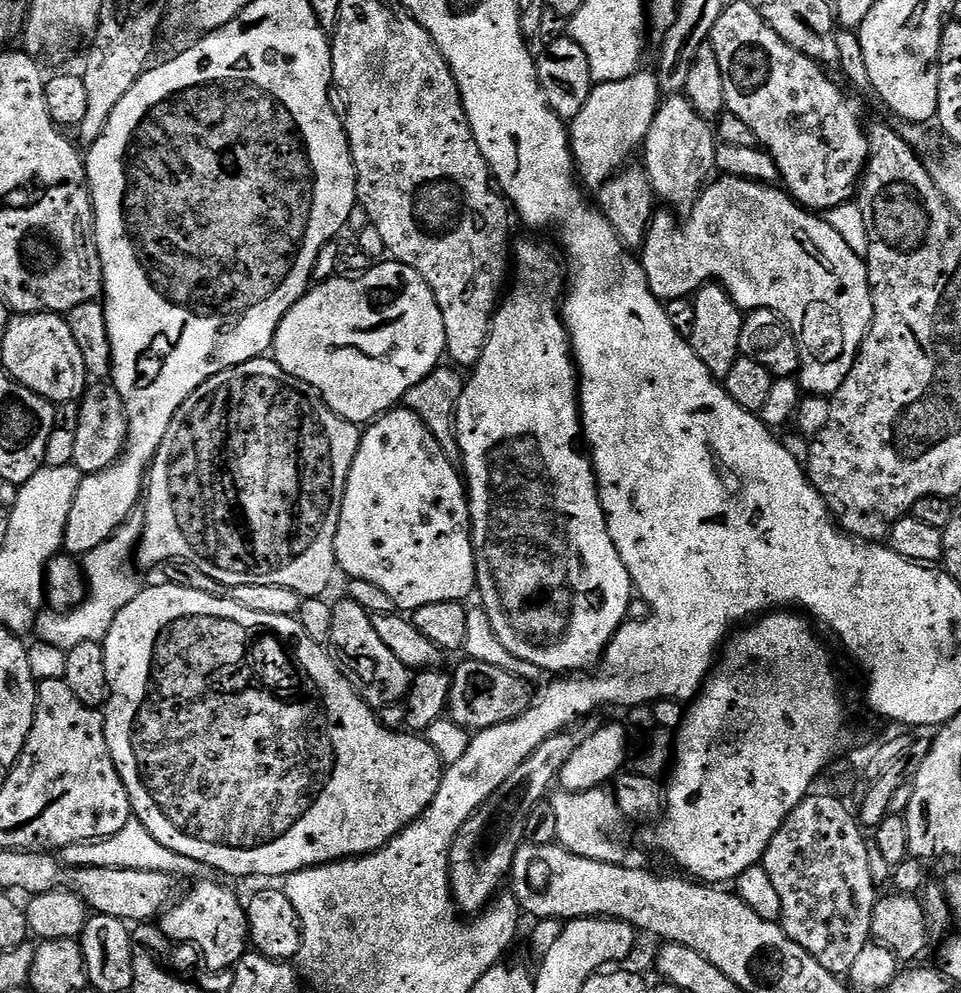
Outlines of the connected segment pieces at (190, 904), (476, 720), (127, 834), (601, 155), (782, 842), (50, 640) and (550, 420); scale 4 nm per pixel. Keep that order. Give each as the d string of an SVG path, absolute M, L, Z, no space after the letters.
M208 879L193 883L196 885L181 898L180 904L179 900L173 903L159 917L158 927L167 940L177 945L193 944L194 947L201 948L212 959L213 969L228 970L249 951L248 913L242 900L230 889Z
M464 658L464 661L450 672L447 719L467 730L479 730L510 722L523 714L534 699L533 693L528 693L524 683L521 677L505 671L504 668Z
M135 818L128 820L126 826L122 826L122 830L118 830L118 834L108 836L105 840L94 840L87 844L71 844L59 849L58 859L65 866L99 866L101 868L113 868L114 870L166 872L176 878L179 878L179 876L196 876L192 878L200 878L206 872L206 865L202 862L198 862L194 858L186 858L182 854L178 854L174 850L162 846L162 842L158 842L158 838L154 838L154 834L150 834L150 830L146 830L146 826L142 826L142 822Z
M641 70L630 78L593 87L586 106L570 121L572 159L585 189L599 189L631 161L628 159L635 152L637 155L641 151L661 103L660 77L655 71Z
M810 794L782 822L778 834L770 842L763 858L766 874L778 890L778 898L782 901L782 914L778 921L785 934L806 954L818 958L821 966L826 966L835 976L843 977L851 973L854 961L862 946L872 939L872 915L878 899L876 880L872 877L872 860L868 857L870 844L864 841L865 833L858 823L857 817L836 796L816 796Z
M133 514L128 521L115 532L102 546L90 550L82 560L82 571L86 581L84 601L68 612L44 610L37 615L34 632L37 632L39 643L49 644L63 650L80 646L82 642L99 644L106 638L110 626L114 626L114 618L142 591L142 583L132 573L128 563L133 563L134 553L140 542L142 520Z
M520 240L515 241L514 244L514 276L516 272L516 281L511 281L510 287L507 289L506 295L503 297L502 303L497 307L496 315L492 317L492 329L488 335L488 341L484 347L484 353L482 358L471 369L470 375L464 381L464 389L461 392L460 401L456 408L455 417L455 429L456 440L458 446L461 448L461 454L463 456L462 475L466 485L466 491L468 493L468 520L472 524L472 549L474 550L474 562L476 563L476 592L478 597L480 596L479 603L482 605L484 612L490 620L490 626L494 630L494 634L498 638L498 642L502 642L502 646L506 648L514 656L522 662L528 664L529 669L536 670L541 668L544 672L552 672L548 674L576 674L581 670L588 670L597 663L598 657L607 648L608 643L612 641L612 635L620 629L621 624L625 623L629 619L628 607L634 599L634 589L632 586L632 579L630 574L626 570L626 566L622 562L622 558L618 554L618 550L614 546L614 542L610 538L610 530L608 529L608 523L604 517L604 511L600 505L600 491L596 488L596 473L593 469L591 459L587 455L584 456L576 449L576 443L581 443L582 440L582 421L580 418L580 398L578 395L578 373L576 365L574 363L574 357L572 355L572 342L568 334L568 327L564 325L562 319L562 293L566 288L566 272L561 264L556 261L556 256L547 248L544 244L539 244L536 240Z

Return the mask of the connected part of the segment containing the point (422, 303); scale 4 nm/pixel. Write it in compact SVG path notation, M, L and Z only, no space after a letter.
M376 262L358 278L325 280L305 292L301 300L282 318L276 331L276 339L272 341L271 351L274 353L276 363L282 366L282 370L286 370L286 374L290 374L295 380L299 380L301 384L311 389L313 393L318 394L336 415L344 420L349 420L354 425L367 426L378 417L383 416L385 412L391 412L403 401L411 387L417 386L418 382L422 382L428 374L440 367L446 356L446 326L442 322L442 310L430 290L430 286L422 278L422 274L418 274L405 264Z

